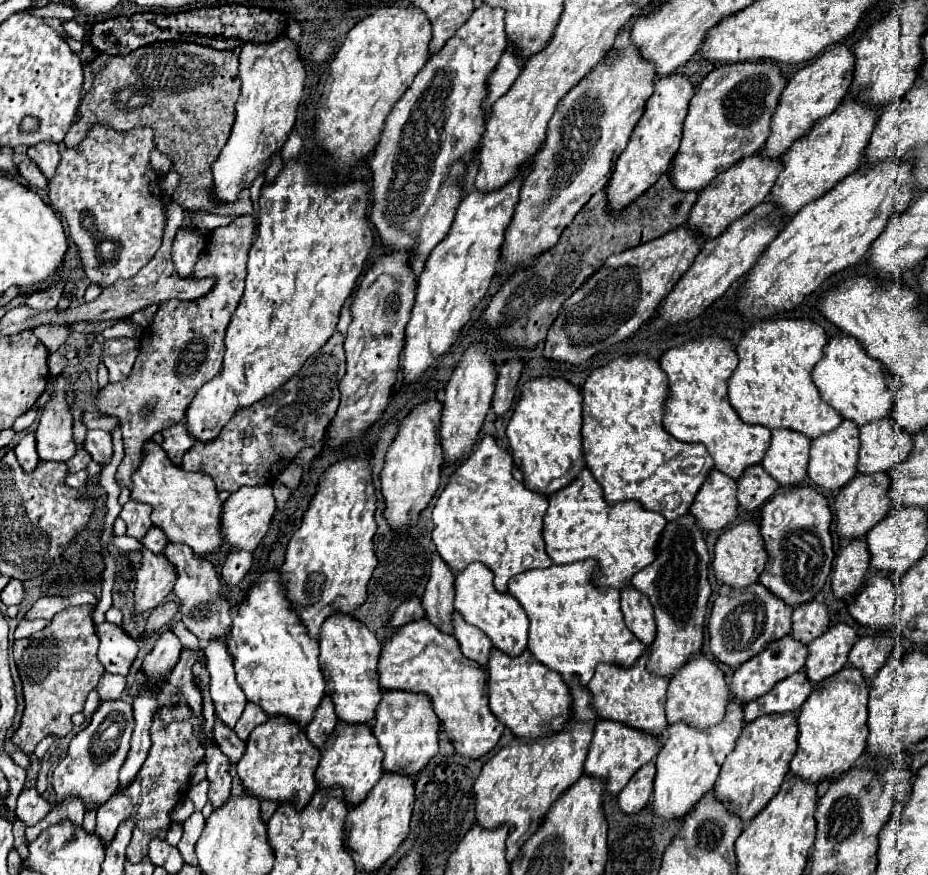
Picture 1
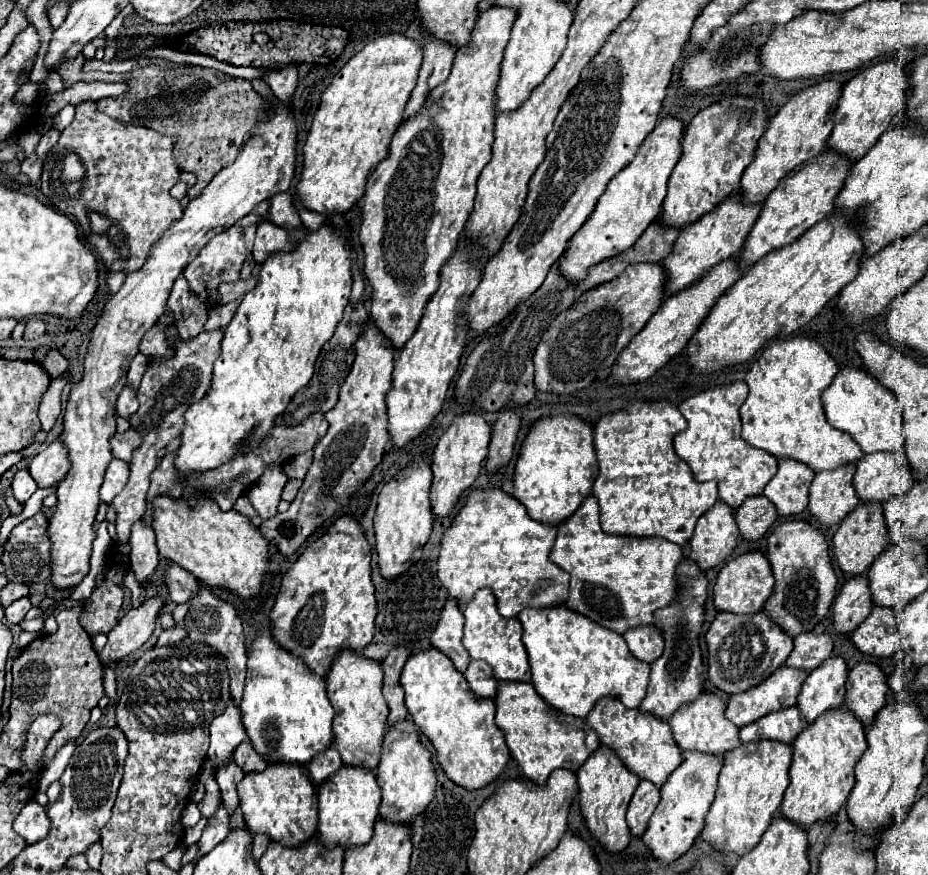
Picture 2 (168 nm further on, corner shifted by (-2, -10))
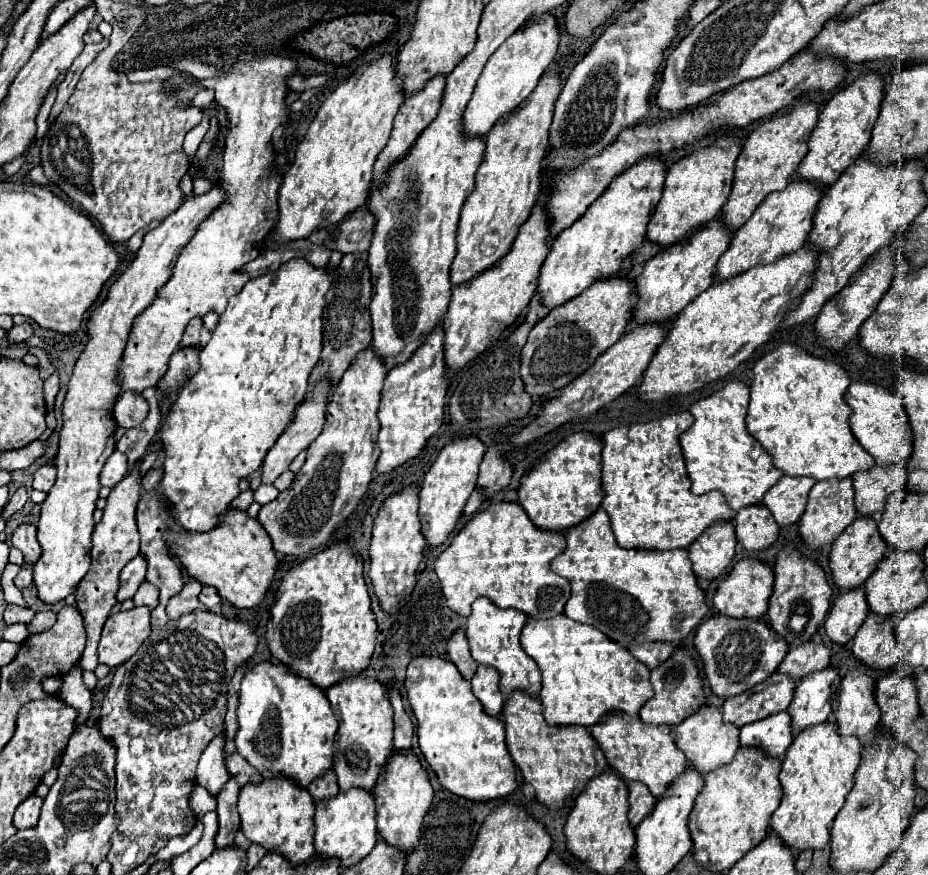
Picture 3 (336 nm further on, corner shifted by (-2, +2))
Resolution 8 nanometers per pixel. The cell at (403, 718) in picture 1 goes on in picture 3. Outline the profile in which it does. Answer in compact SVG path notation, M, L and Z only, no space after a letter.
M411 749L393 751L387 765L379 773L373 795L377 801L377 829L381 839L403 851L411 851L423 829L423 817L433 801L433 787L419 757Z

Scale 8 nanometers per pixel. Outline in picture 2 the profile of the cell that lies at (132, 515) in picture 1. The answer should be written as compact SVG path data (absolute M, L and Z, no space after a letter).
M137 521L131 529L131 569L139 583L147 581L159 563L155 545L155 533L143 521Z

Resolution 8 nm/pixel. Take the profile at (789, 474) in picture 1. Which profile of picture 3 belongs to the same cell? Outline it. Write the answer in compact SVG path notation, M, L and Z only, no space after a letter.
M783 475L763 497L765 507L773 513L779 525L793 525L805 511L807 493L815 485L811 477Z

